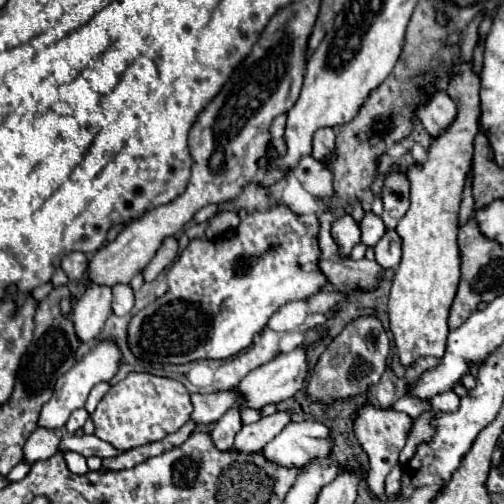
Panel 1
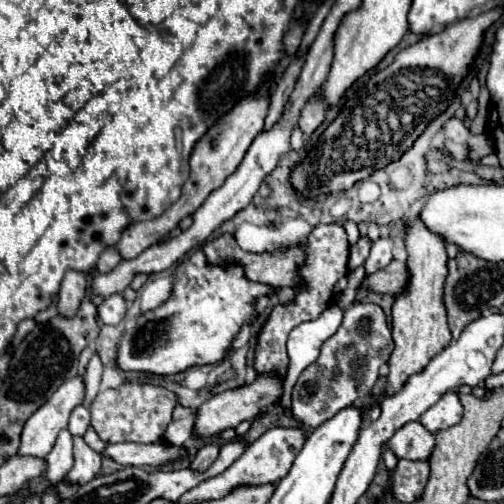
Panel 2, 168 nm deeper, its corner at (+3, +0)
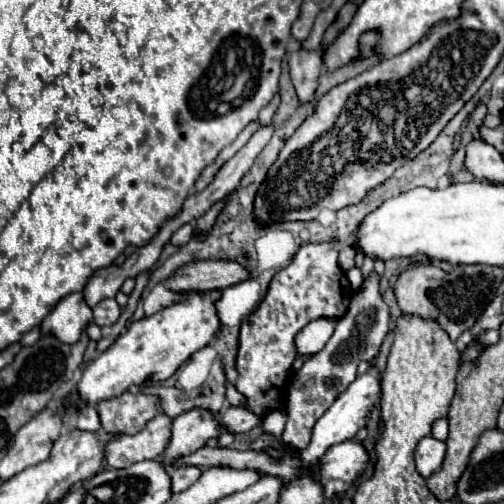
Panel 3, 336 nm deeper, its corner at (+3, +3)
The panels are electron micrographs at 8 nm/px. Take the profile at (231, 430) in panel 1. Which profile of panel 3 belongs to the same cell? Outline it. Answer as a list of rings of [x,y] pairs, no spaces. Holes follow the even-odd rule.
[[[185,466],[185,468],[173,468],[171,470],[171,490],[183,492],[187,490],[191,484],[195,484],[201,476],[201,470],[197,466]]]

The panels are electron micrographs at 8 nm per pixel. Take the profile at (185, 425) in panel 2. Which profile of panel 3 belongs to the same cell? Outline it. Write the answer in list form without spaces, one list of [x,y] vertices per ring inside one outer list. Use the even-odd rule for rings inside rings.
[[[157,414],[151,422],[147,422],[145,430],[135,436],[121,436],[105,444],[105,460],[111,468],[129,468],[141,460],[153,460],[161,456],[165,444],[169,444],[173,420],[169,416]]]

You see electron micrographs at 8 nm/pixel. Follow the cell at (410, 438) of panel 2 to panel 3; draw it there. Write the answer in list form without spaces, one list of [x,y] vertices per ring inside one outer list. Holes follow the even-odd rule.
[[[425,436],[417,442],[417,452],[415,452],[415,464],[417,472],[423,478],[429,478],[433,472],[437,472],[443,464],[445,458],[445,444],[433,436]]]

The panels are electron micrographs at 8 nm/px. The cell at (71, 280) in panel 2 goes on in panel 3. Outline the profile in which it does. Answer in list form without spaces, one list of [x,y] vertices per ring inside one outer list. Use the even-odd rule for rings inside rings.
[[[73,292],[57,302],[49,316],[41,322],[43,334],[53,334],[61,342],[73,344],[79,340],[83,326],[91,320],[91,308],[83,300],[83,292]]]

